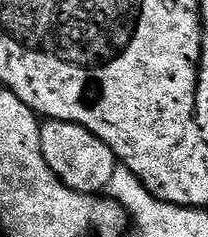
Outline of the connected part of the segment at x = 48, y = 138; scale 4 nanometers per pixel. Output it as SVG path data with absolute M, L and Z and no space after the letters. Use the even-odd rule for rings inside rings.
M46 120L41 127L41 150L47 163L68 189L80 193L100 194L113 181L119 162L117 154L106 141L99 139L89 129L70 121Z

